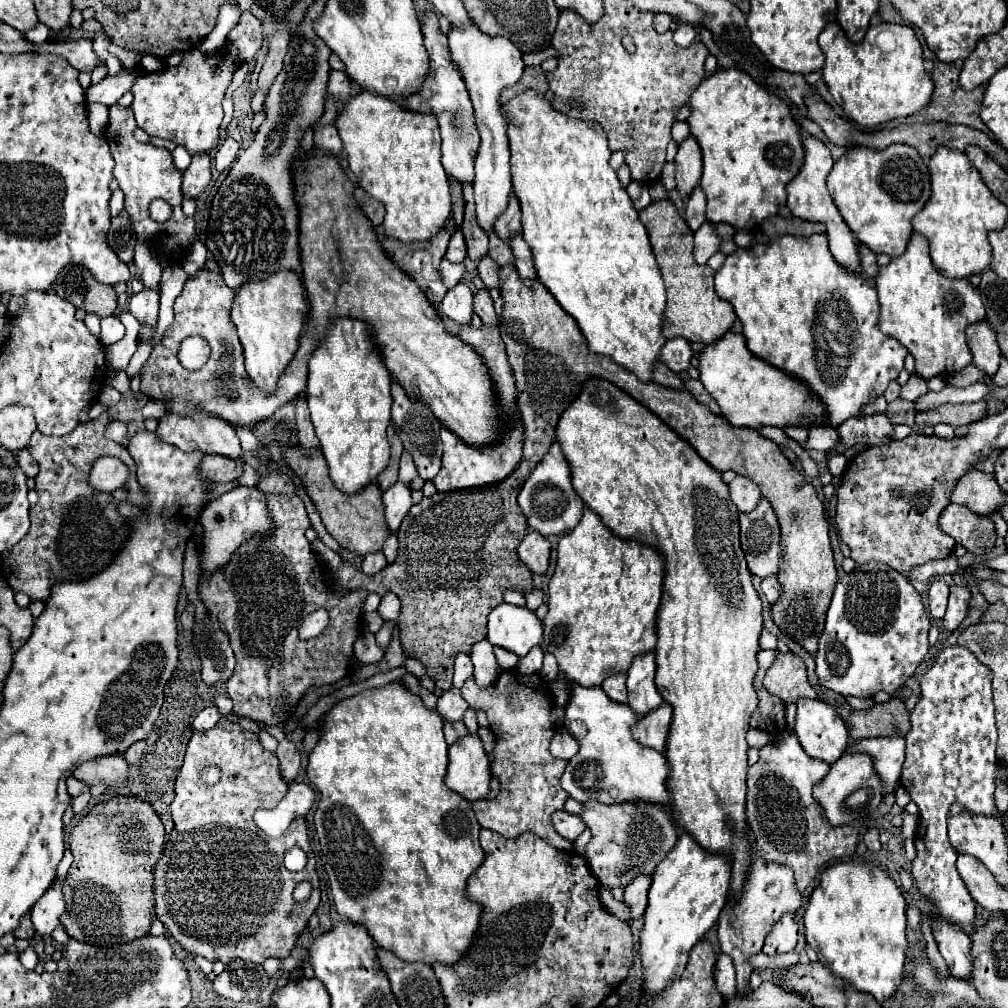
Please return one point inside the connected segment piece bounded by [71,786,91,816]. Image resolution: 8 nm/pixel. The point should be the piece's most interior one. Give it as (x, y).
(79, 804)

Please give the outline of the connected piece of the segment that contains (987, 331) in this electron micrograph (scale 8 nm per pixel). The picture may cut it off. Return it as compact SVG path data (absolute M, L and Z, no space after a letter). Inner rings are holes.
M989 322L969 326L967 344L973 354L973 364L981 368L985 374L993 376L999 368L1001 352L999 352L999 344L995 340L995 332L991 330Z

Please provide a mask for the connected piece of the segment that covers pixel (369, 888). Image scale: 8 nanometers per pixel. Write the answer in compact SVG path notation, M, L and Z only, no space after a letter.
M391 682L383 688L365 690L349 700L341 700L339 704L335 704L323 720L323 732L319 736L317 746L311 752L309 766L307 766L307 776L321 794L321 800L315 810L315 830L319 836L321 852L327 858L325 868L327 868L331 896L335 900L337 912L351 922L365 924L379 948L391 950L397 958L401 958L405 962L425 962L429 966L433 966L437 962L445 964L445 966L453 966L455 962L459 962L473 946L473 940L475 940L475 934L477 934L479 922L481 922L481 904L469 902L469 898L467 898L467 878L485 860L485 852L479 846L481 826L475 820L471 802L467 802L461 794L457 794L445 786L445 774L447 774L447 742L443 738L443 720L435 710L429 710L421 702L419 696L405 690L401 682Z

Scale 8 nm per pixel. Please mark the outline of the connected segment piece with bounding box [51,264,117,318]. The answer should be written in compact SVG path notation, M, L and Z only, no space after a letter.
M79 264L65 266L51 288L57 296L73 302L75 308L93 312L101 318L111 316L117 308L117 294L113 288L97 282L93 274Z

